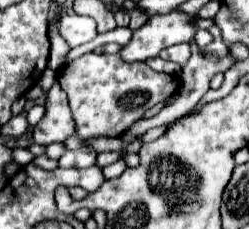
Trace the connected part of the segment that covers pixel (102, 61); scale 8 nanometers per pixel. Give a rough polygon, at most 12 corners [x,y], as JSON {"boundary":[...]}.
{"boundary":[[85,53],[59,85],[75,135],[123,135],[179,89],[173,75]]}

